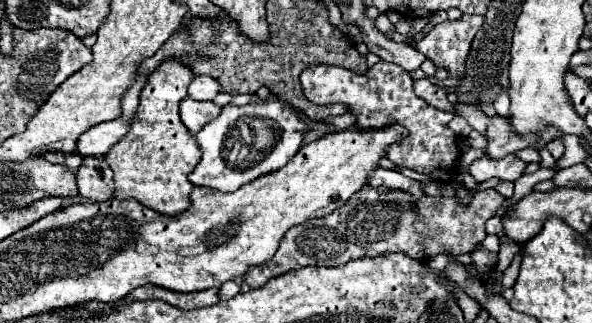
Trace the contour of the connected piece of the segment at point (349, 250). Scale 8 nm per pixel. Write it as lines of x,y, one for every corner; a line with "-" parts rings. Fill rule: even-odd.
362,187
362,191
354,193
340,209
332,211
326,217
310,219
306,223
300,223
292,227
280,241
280,247
270,259
270,263
264,263
262,267
250,267
250,271
242,277
244,283
248,283
252,289
262,287
268,279
278,277
282,273
288,273
298,267
306,265
342,265
350,259
362,259
362,257
378,257
384,253
398,253
404,251
406,255
412,255
414,259
428,259
438,253
450,253
450,255
462,255
472,251
484,237
486,229
484,223
502,207
506,197
502,197
498,191
478,191
470,199
468,205
460,205
456,197
430,197
424,195
418,203
410,203
410,195
406,191
388,191
386,187

